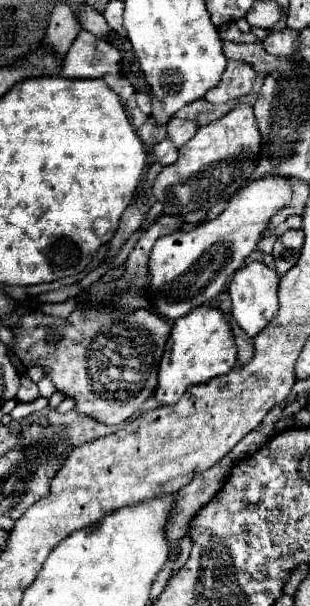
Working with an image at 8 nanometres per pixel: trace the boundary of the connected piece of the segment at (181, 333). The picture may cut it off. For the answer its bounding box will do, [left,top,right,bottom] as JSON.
[154,305,236,405]

